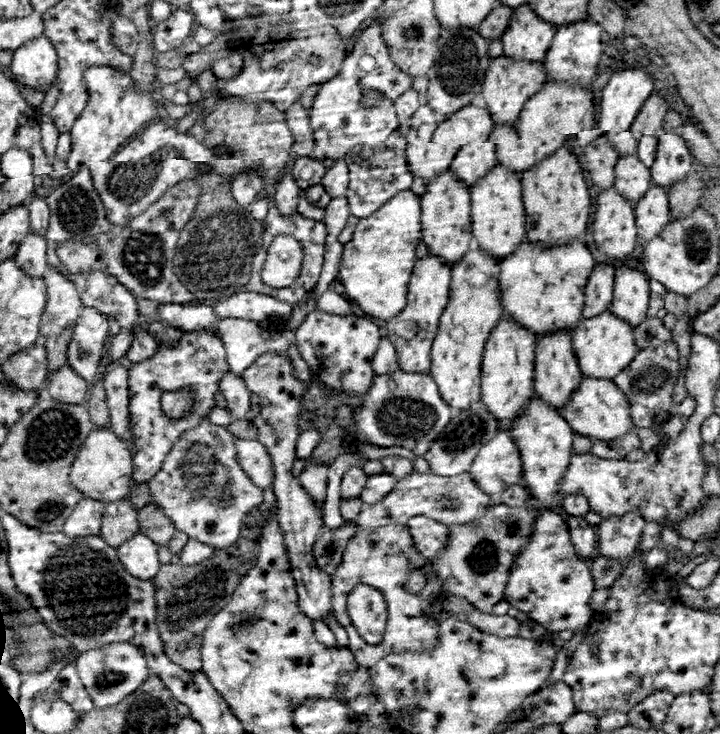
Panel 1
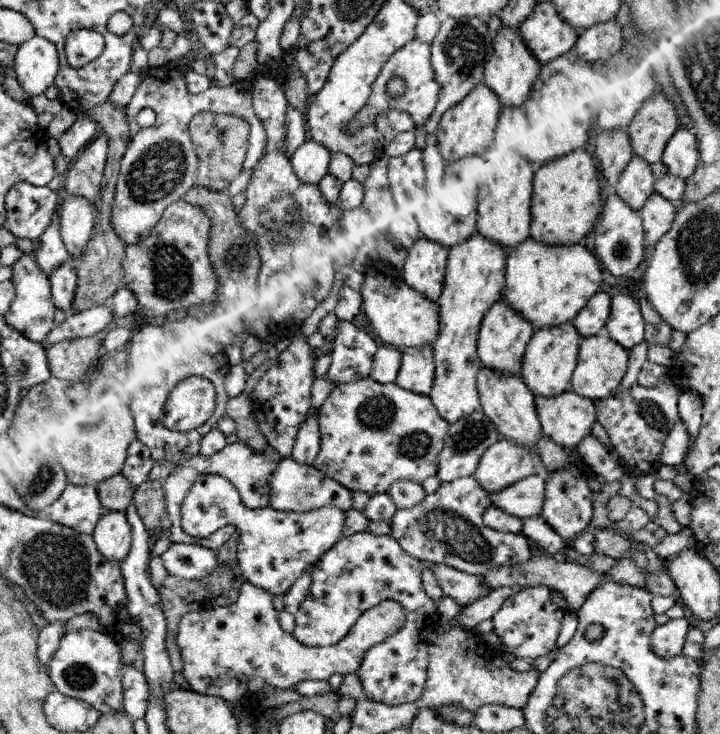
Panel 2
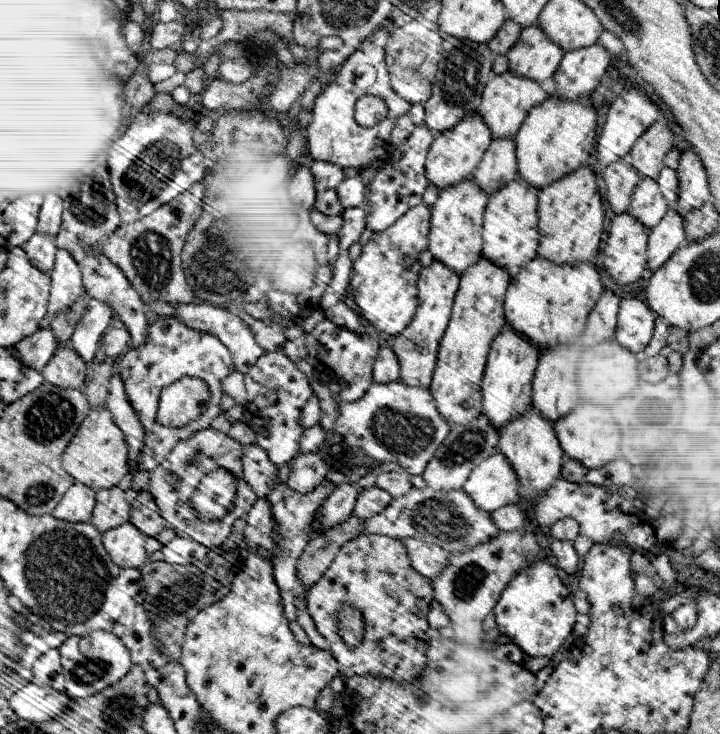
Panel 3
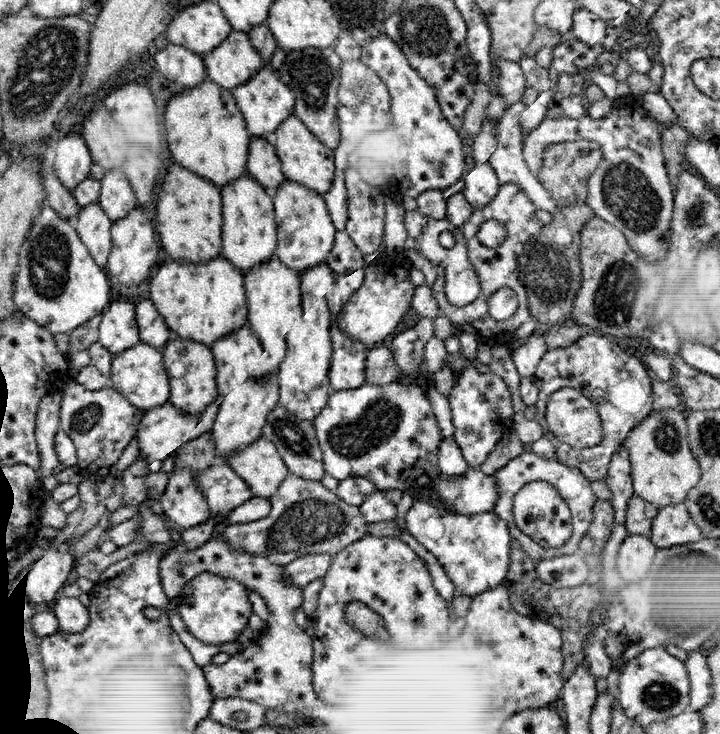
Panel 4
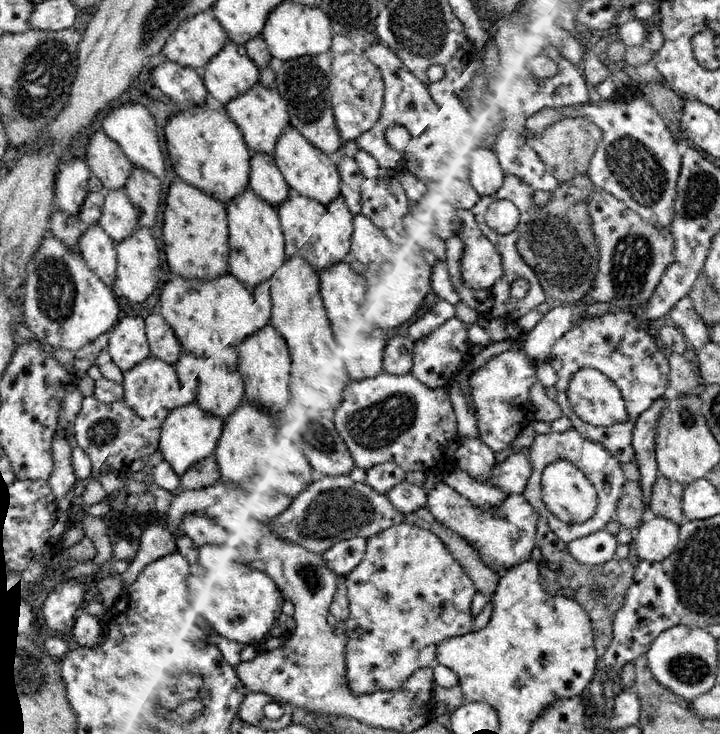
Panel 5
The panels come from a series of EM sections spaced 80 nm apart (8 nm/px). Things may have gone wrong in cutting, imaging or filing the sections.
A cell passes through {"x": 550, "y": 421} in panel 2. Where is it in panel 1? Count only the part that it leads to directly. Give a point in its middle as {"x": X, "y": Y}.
{"x": 597, "y": 410}

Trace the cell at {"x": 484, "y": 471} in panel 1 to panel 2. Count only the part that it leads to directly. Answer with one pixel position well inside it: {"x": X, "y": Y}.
{"x": 502, "y": 464}

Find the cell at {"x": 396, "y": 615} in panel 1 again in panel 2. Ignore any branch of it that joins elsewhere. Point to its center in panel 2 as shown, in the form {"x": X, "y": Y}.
{"x": 358, "y": 573}

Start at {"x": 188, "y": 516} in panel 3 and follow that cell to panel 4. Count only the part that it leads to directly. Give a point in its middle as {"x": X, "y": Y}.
{"x": 573, "y": 486}

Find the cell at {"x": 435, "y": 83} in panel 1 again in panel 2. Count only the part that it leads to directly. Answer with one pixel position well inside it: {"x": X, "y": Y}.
{"x": 460, "y": 48}

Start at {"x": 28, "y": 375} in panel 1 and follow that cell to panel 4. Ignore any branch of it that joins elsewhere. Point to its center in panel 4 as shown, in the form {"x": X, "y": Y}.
{"x": 707, "y": 361}

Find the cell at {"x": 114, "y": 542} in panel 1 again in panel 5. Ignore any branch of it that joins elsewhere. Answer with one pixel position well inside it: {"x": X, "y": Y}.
{"x": 667, "y": 496}

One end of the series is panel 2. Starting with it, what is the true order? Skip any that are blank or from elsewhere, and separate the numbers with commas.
2, 4, 5, 3, 1

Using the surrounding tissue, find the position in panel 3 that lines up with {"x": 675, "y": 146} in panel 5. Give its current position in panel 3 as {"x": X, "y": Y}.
{"x": 112, "y": 149}

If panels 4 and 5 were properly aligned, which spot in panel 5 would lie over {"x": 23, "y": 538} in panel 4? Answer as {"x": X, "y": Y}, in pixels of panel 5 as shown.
{"x": 57, "y": 540}

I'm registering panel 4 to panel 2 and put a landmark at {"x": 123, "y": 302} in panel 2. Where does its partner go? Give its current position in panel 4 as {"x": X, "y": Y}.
{"x": 656, "y": 329}

